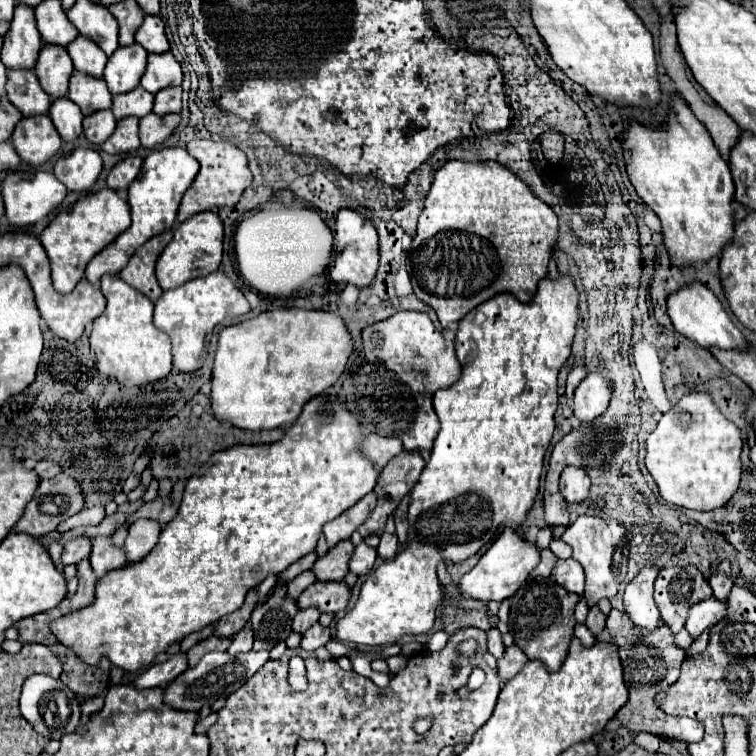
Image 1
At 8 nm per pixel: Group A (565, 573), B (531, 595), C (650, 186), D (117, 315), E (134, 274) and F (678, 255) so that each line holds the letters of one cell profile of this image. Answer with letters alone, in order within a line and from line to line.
A
B
C F
D
E

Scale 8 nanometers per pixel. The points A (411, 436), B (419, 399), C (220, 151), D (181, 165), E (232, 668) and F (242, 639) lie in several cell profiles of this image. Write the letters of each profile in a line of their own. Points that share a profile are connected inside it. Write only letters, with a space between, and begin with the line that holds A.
A B
C
D
E
F

